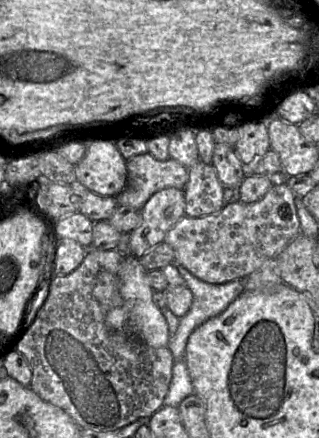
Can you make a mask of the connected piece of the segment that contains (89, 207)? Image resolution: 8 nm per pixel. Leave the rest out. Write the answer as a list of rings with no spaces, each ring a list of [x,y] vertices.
[[[77,180],[70,184],[74,193],[80,197],[79,212],[93,222],[108,220],[118,205],[115,196],[98,195]]]

